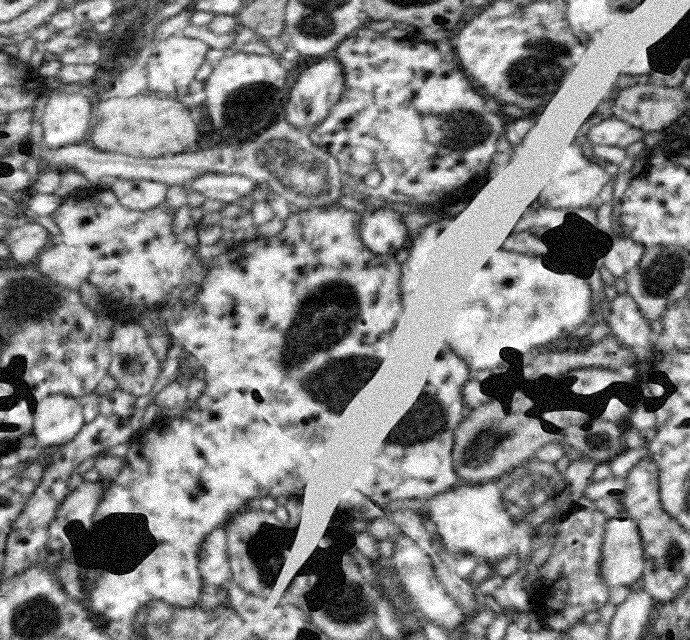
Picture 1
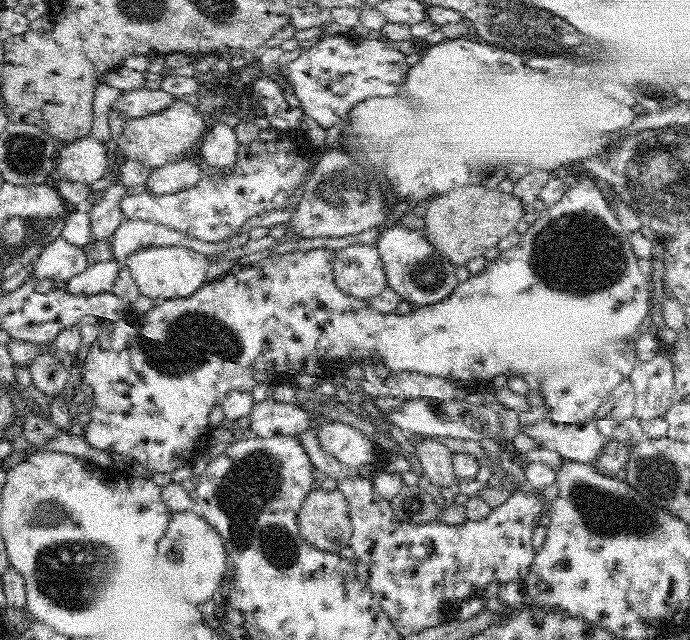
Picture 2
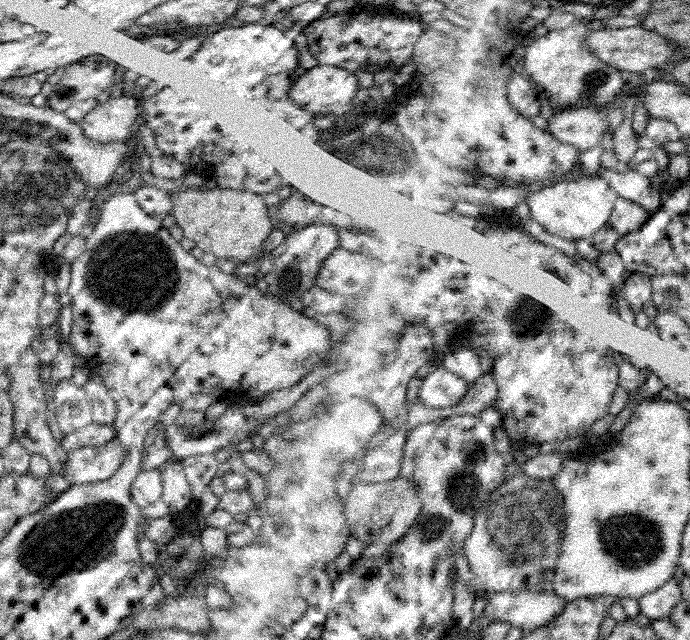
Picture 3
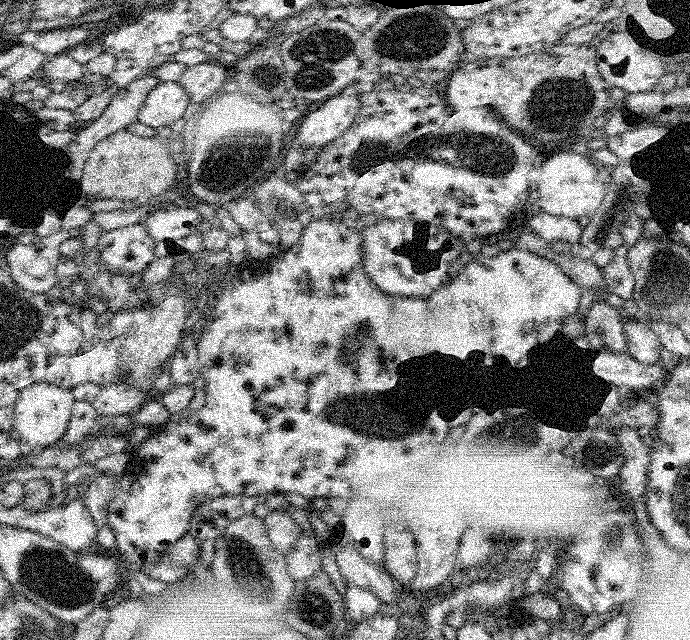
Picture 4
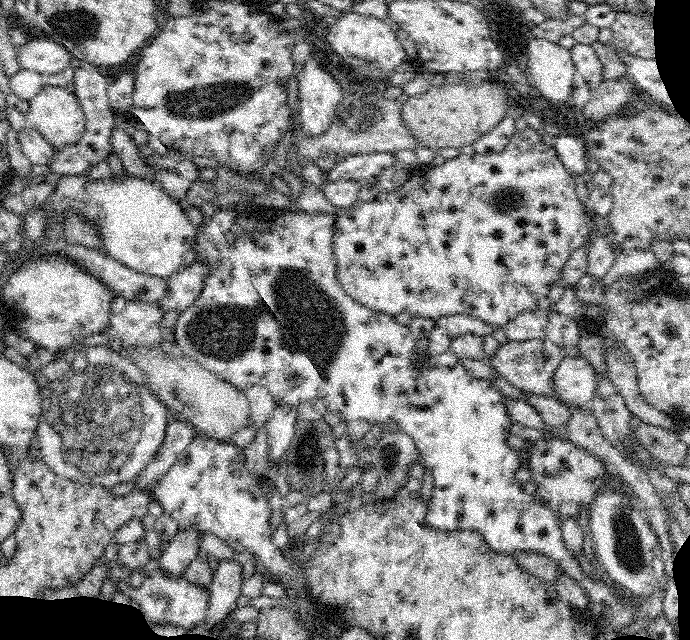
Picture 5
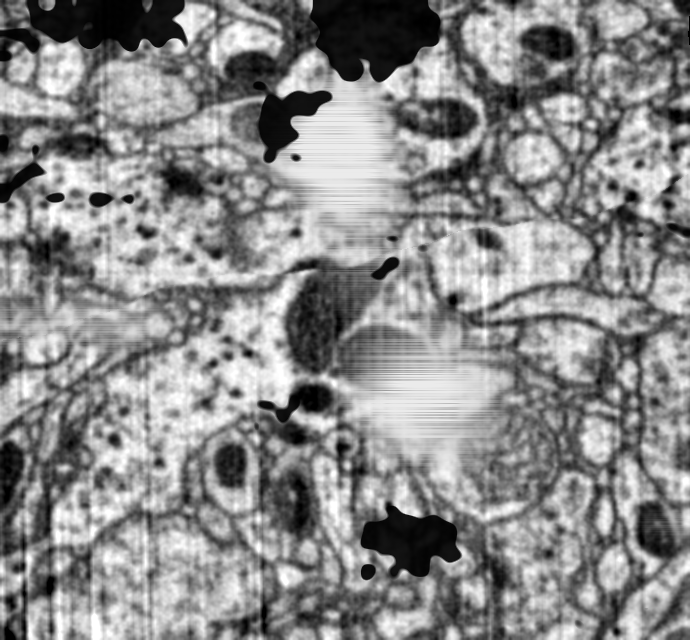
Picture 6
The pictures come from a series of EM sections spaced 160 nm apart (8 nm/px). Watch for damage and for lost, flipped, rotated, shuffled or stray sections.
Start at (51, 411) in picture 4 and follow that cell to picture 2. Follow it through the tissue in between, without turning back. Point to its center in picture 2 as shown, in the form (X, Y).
(575, 440)

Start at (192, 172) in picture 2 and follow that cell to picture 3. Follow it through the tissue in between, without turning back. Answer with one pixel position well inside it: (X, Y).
(581, 128)

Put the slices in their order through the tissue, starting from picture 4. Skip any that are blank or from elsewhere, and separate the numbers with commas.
4, 1, 6, 5, 3, 2

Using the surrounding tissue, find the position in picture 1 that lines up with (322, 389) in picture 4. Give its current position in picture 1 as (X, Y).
(291, 347)

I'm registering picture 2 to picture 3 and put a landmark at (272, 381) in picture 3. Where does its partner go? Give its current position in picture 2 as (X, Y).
(446, 363)

